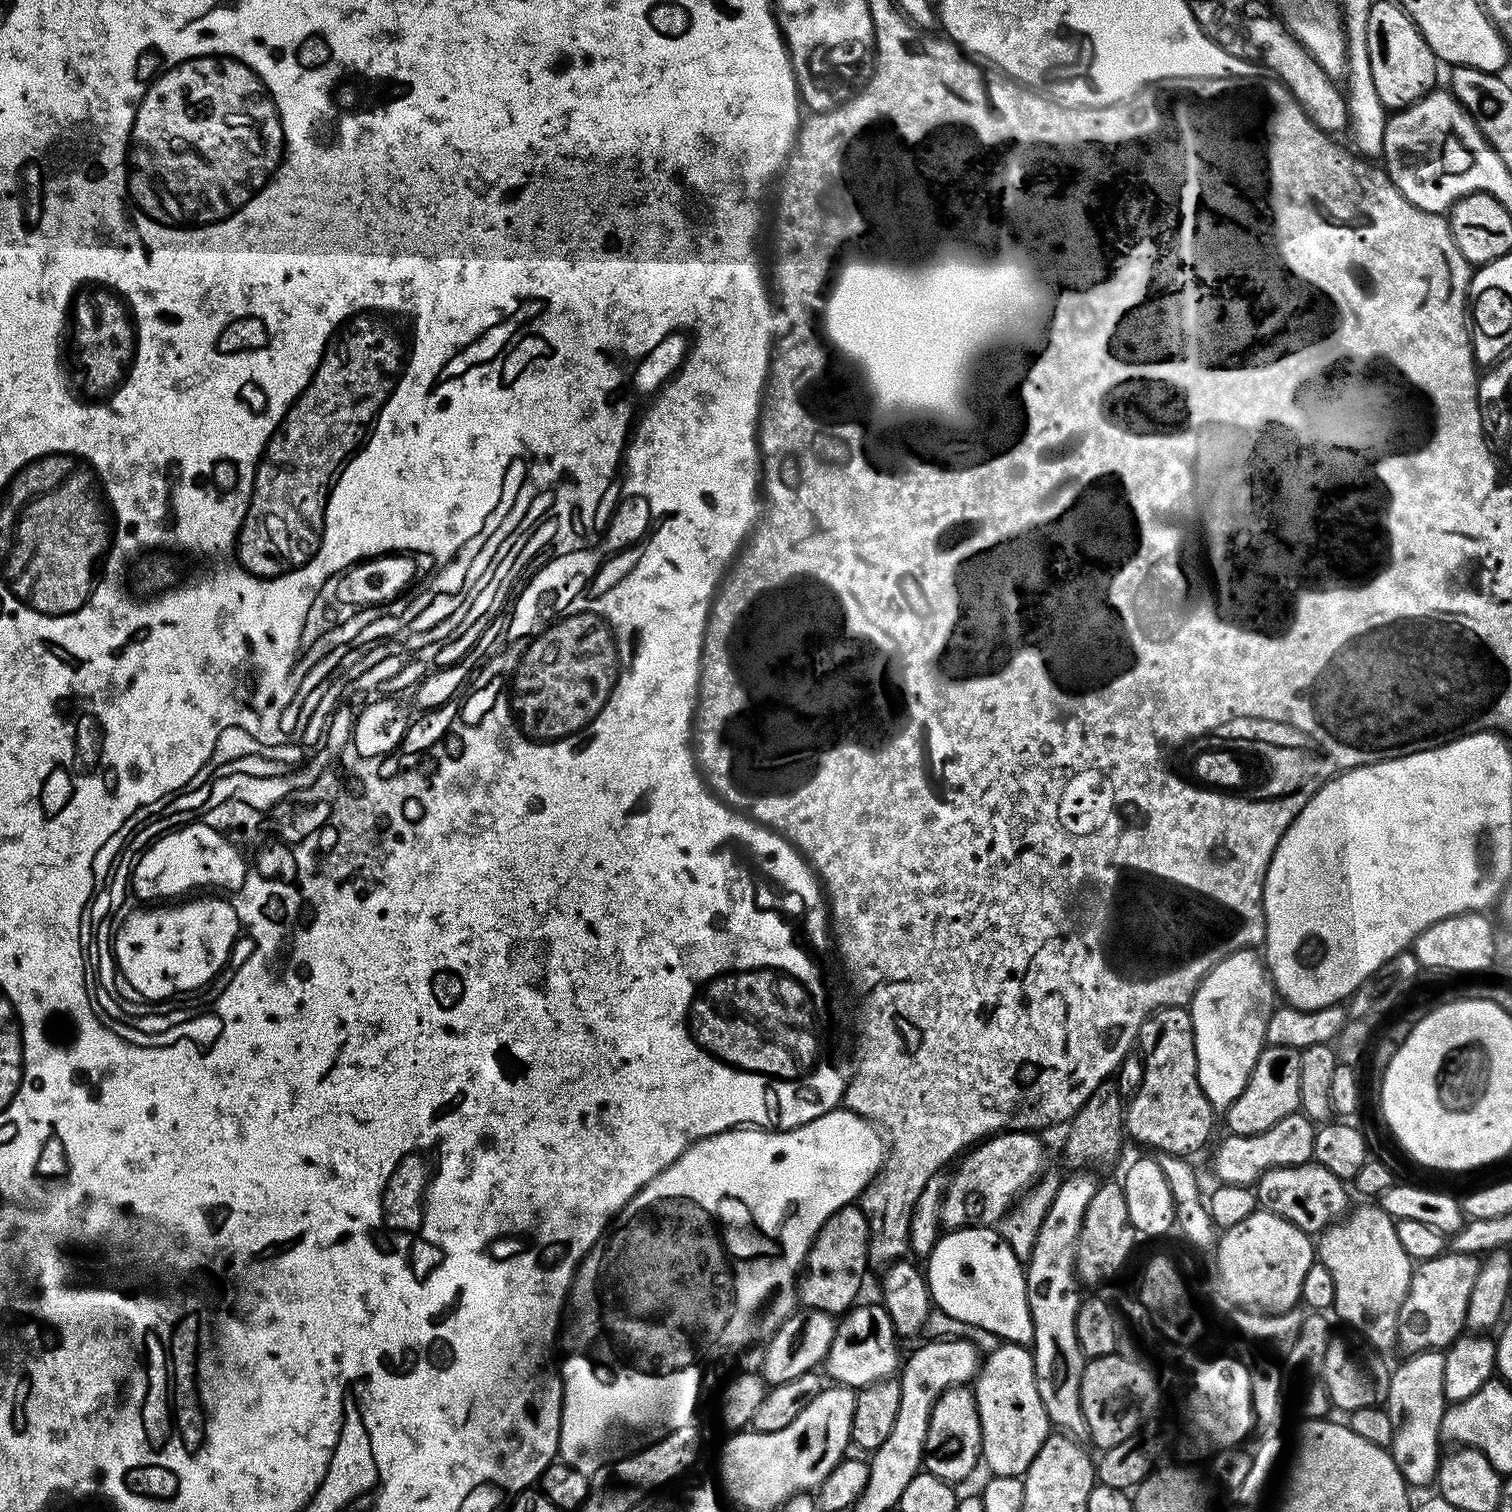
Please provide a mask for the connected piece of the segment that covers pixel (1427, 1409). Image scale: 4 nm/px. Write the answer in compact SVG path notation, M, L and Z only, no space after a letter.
M1440 1350L1409 1355L1405 1364L1394 1368L1388 1382L1386 1411L1394 1426L1394 1438L1390 1449L1392 1460L1403 1474L1405 1484L1413 1489L1420 1488L1423 1484L1431 1485L1440 1470L1440 1427L1446 1411L1443 1394L1446 1369L1444 1358L1445 1353Z

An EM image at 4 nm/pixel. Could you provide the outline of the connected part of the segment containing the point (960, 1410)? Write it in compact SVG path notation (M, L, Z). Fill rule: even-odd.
M961 1386L959 1388L948 1388L937 1398L932 1407L932 1413L928 1418L928 1429L926 1430L926 1442L924 1443L924 1458L922 1461L923 1471L942 1478L947 1484L959 1485L959 1480L964 1480L976 1464L981 1463L980 1443L982 1442L982 1426L978 1418L978 1406L976 1405L976 1394L971 1387Z

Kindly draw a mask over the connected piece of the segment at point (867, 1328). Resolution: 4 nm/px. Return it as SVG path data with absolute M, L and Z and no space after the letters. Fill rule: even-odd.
M880 1302L857 1303L839 1317L826 1357L827 1379L848 1390L859 1390L897 1375L902 1364L900 1344L887 1310Z

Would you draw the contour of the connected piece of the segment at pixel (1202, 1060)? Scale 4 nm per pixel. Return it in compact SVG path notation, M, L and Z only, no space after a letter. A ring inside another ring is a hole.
M1245 950L1230 954L1222 962L1218 962L1208 971L1208 976L1198 986L1198 990L1192 995L1190 1011L1192 1013L1192 1029L1194 1030L1194 1042L1196 1043L1196 1057L1201 1070L1206 1070L1207 1078L1201 1079L1200 1085L1206 1094L1213 1109L1226 1110L1242 1094L1254 1066L1258 1062L1261 1052L1266 1047L1264 1035L1266 1034L1266 1022L1268 1015L1274 1007L1274 985L1266 971L1266 964L1255 951ZM1220 1068L1228 1068L1224 1072L1224 1084L1219 1084L1216 1079L1220 1076Z

